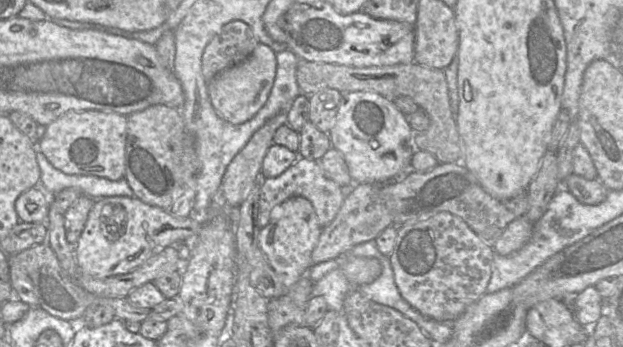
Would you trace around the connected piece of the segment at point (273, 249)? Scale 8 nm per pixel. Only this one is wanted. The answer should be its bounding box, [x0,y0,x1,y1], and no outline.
[258,197,321,288]

